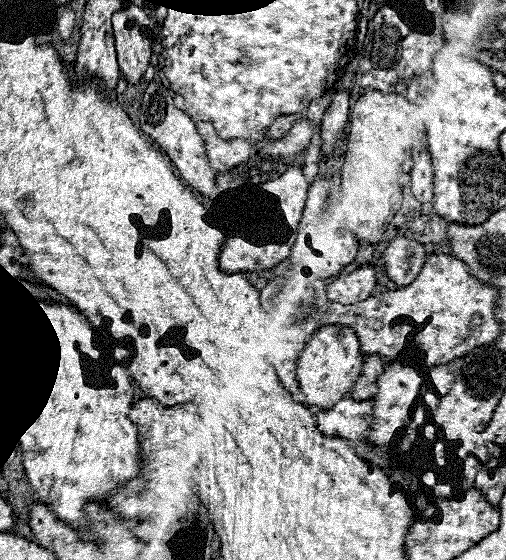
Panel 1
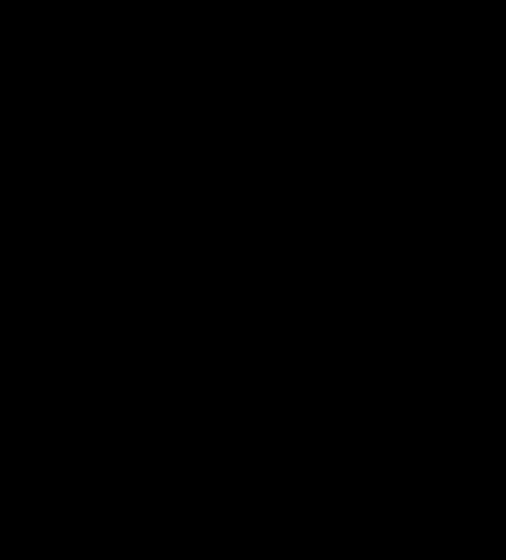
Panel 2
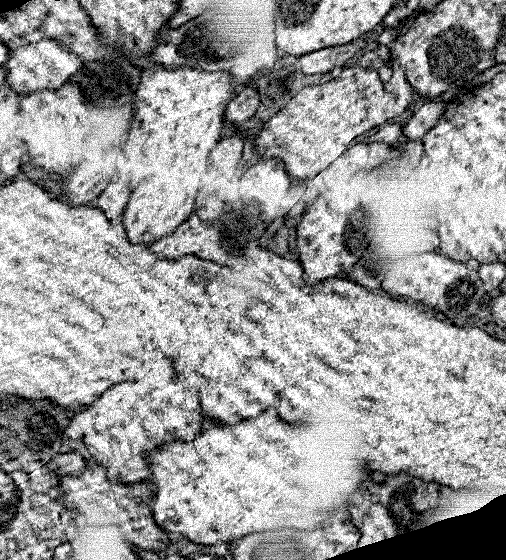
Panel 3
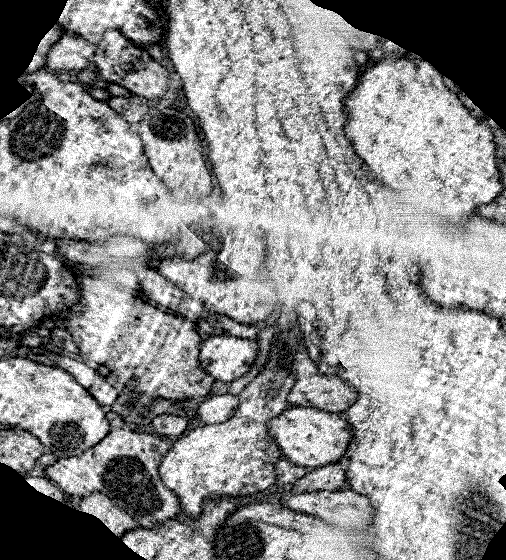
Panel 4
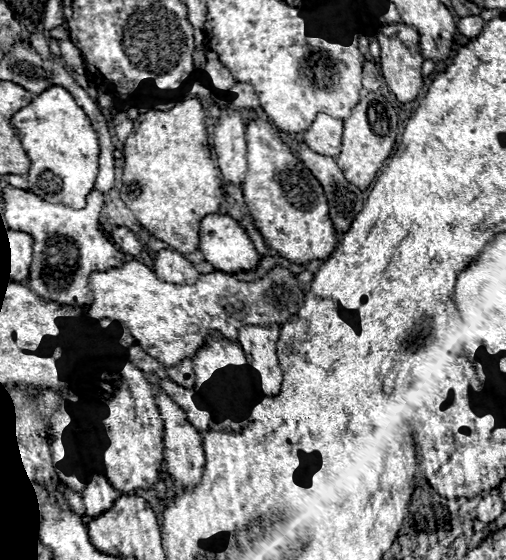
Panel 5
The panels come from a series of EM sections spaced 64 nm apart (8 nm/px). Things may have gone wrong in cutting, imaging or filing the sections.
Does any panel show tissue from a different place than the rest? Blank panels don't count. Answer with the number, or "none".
none

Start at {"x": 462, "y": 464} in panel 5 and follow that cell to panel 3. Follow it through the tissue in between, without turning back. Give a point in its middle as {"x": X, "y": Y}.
{"x": 150, "y": 401}

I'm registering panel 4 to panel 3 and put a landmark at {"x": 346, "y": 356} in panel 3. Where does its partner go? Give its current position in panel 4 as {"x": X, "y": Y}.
{"x": 283, "y": 165}

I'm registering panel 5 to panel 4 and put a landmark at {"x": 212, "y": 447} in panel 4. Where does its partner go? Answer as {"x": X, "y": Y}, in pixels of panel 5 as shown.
{"x": 148, "y": 291}

